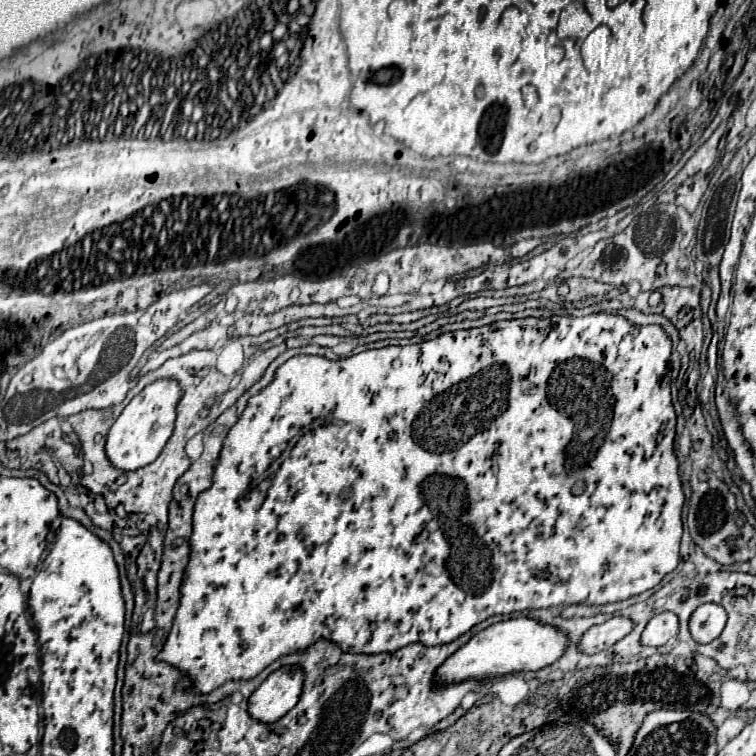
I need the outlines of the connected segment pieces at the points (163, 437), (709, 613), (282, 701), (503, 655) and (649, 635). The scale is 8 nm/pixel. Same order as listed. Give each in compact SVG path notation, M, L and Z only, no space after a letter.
M161 378L147 384L121 412L107 434L107 458L119 470L137 470L151 464L167 444L177 418L177 404L183 396L183 388L173 378Z
M701 604L689 620L689 630L691 636L699 644L709 644L715 640L727 624L727 612L719 604Z
M281 666L249 696L249 714L259 722L275 722L285 716L299 700L303 688L301 666Z
M521 616L507 622L497 622L475 634L463 648L459 648L453 656L445 660L445 664L437 670L437 678L445 684L451 684L461 682L465 678L487 680L511 672L535 672L555 664L563 656L567 646L569 636L561 632L561 628L539 622L535 618Z
M661 612L653 616L647 624L647 628L641 634L641 644L645 646L665 646L671 638L675 638L679 632L679 620L673 616L673 612Z

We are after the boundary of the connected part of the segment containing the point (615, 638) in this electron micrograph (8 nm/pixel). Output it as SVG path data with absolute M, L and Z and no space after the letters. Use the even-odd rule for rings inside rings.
M611 616L603 624L597 624L597 626L589 628L583 634L583 638L579 642L579 648L585 654L601 652L601 650L613 646L615 642L619 642L621 638L625 638L631 630L633 630L633 620L629 620L629 616Z

